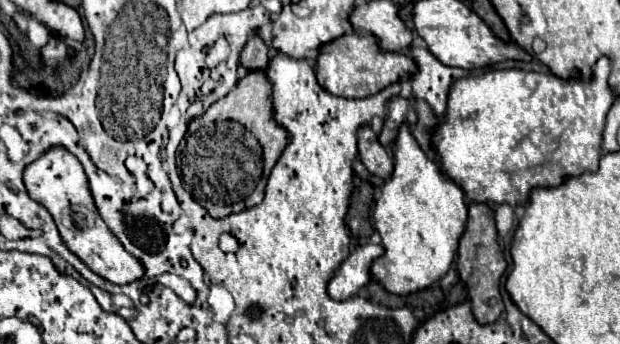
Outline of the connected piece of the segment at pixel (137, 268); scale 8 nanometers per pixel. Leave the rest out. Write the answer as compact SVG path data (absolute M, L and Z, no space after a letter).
M64 146L48 148L40 158L24 168L24 184L30 198L40 202L52 214L60 238L68 246L68 250L74 252L92 272L114 284L128 284L142 278L144 268L140 266L140 262L136 262L136 258L132 258L132 254L124 250L120 240L108 230L108 226L100 218L88 190L88 178L84 174L84 168L72 152L68 152Z

